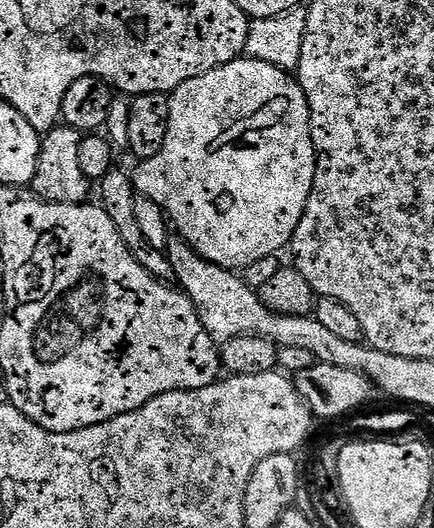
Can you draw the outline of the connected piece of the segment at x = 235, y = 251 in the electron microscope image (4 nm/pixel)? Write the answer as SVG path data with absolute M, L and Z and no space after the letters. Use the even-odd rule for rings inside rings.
M241 58L239 60L232 60L228 64L221 64L220 67L210 70L206 74L202 74L198 78L189 78L186 82L182 82L182 86L178 86L168 96L168 129L166 130L166 142L162 146L162 150L157 154L150 162L152 168L148 172L148 184L139 185L138 192L141 196L149 196L153 202L159 204L164 209L169 221L173 225L176 224L180 227L179 235L183 237L185 241L195 242L197 240L200 243L198 245L198 252L205 260L210 263L219 264L221 266L227 266L232 270L243 270L248 267L249 264L258 262L262 258L267 256L274 256L283 253L283 248L287 249L292 243L292 236L298 230L298 222L302 222L302 214L306 210L306 202L310 198L310 190L314 186L314 174L316 173L316 147L312 141L312 115L310 114L310 106L308 105L308 99L306 94L302 90L299 79L293 73L284 72L278 66L270 66L270 62L262 62L261 60L249 60L247 58ZM227 240L232 240L232 248L216 248L219 244L224 244Z

